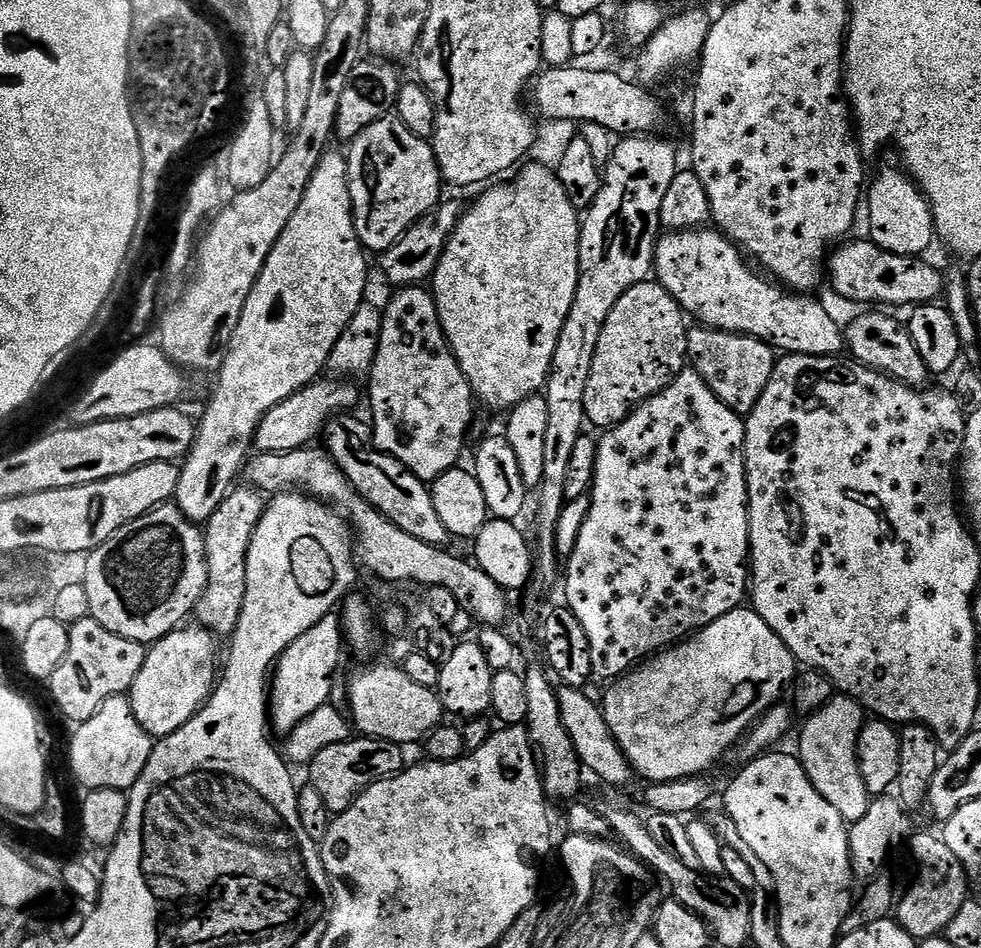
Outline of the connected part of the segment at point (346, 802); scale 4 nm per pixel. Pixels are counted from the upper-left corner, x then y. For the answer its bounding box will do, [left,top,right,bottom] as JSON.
[310,739,406,814]

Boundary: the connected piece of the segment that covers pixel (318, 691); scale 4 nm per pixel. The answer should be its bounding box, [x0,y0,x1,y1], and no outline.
[270,615,346,734]

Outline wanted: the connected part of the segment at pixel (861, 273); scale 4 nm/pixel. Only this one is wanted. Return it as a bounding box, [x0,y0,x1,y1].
[826,239,945,306]

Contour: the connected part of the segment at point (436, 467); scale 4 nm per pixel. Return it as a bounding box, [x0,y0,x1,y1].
[366,286,474,482]

